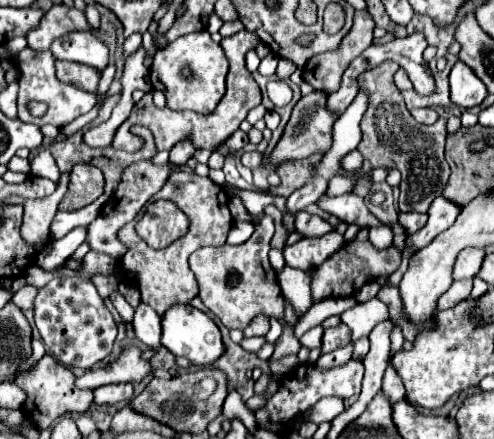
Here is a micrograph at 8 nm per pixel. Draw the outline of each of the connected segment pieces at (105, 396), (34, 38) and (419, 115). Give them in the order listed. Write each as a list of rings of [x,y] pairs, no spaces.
[[[108,384],[94,390],[94,402],[100,406],[112,406],[132,396],[132,384]]]
[[[58,4],[52,6],[48,12],[44,12],[40,24],[34,30],[30,30],[26,38],[28,38],[28,46],[40,52],[40,50],[48,50],[56,38],[76,30],[90,30],[86,16],[76,8],[66,8],[64,4]]]
[[[418,108],[418,110],[412,110],[412,116],[416,118],[416,122],[420,124],[434,124],[438,120],[438,114],[432,110],[432,108]]]

